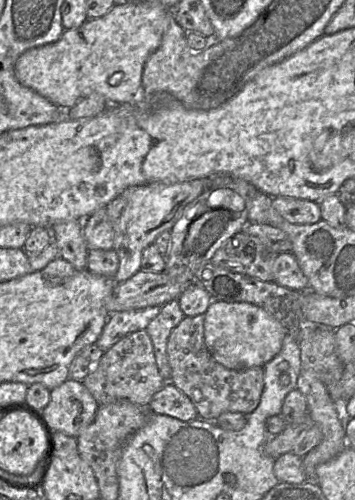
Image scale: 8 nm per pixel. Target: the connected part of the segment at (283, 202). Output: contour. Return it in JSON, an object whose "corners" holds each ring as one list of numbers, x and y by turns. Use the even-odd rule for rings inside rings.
{"corners":[[273,197,272,206,292,224,314,224,321,220,318,202,293,197]]}

